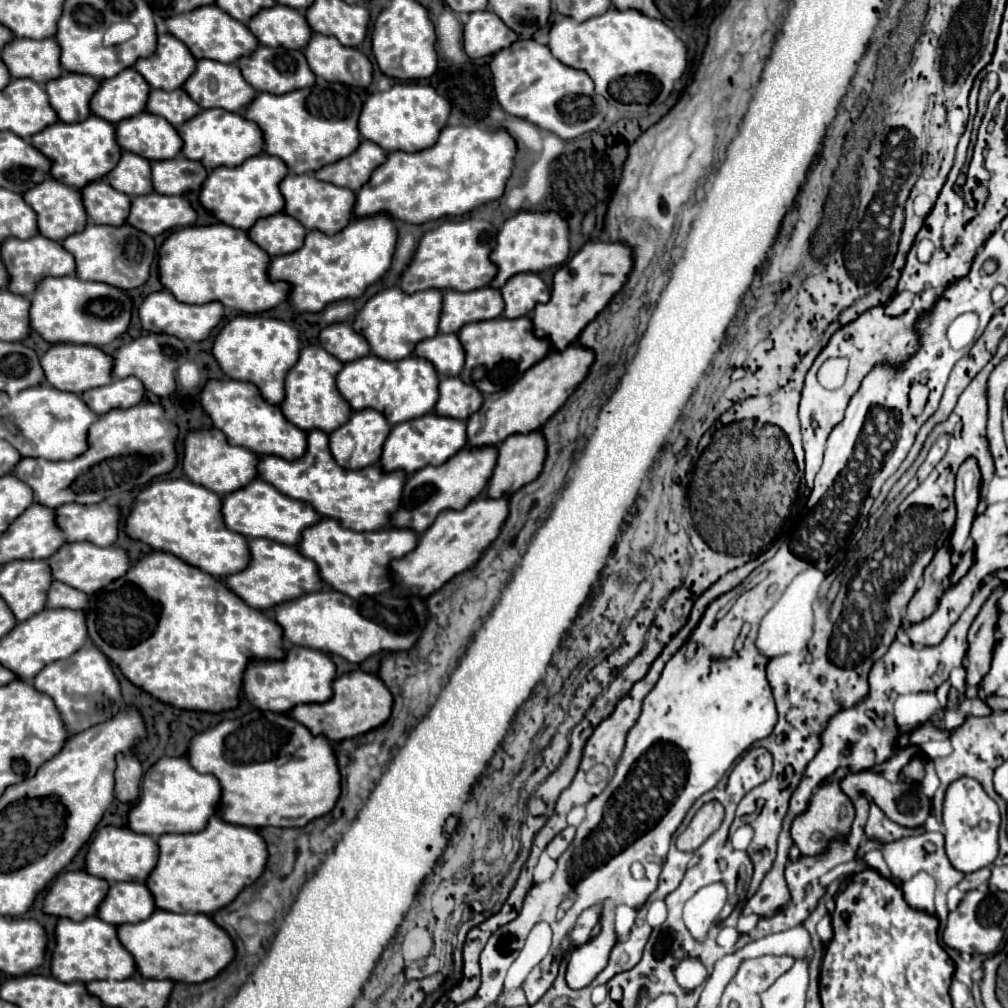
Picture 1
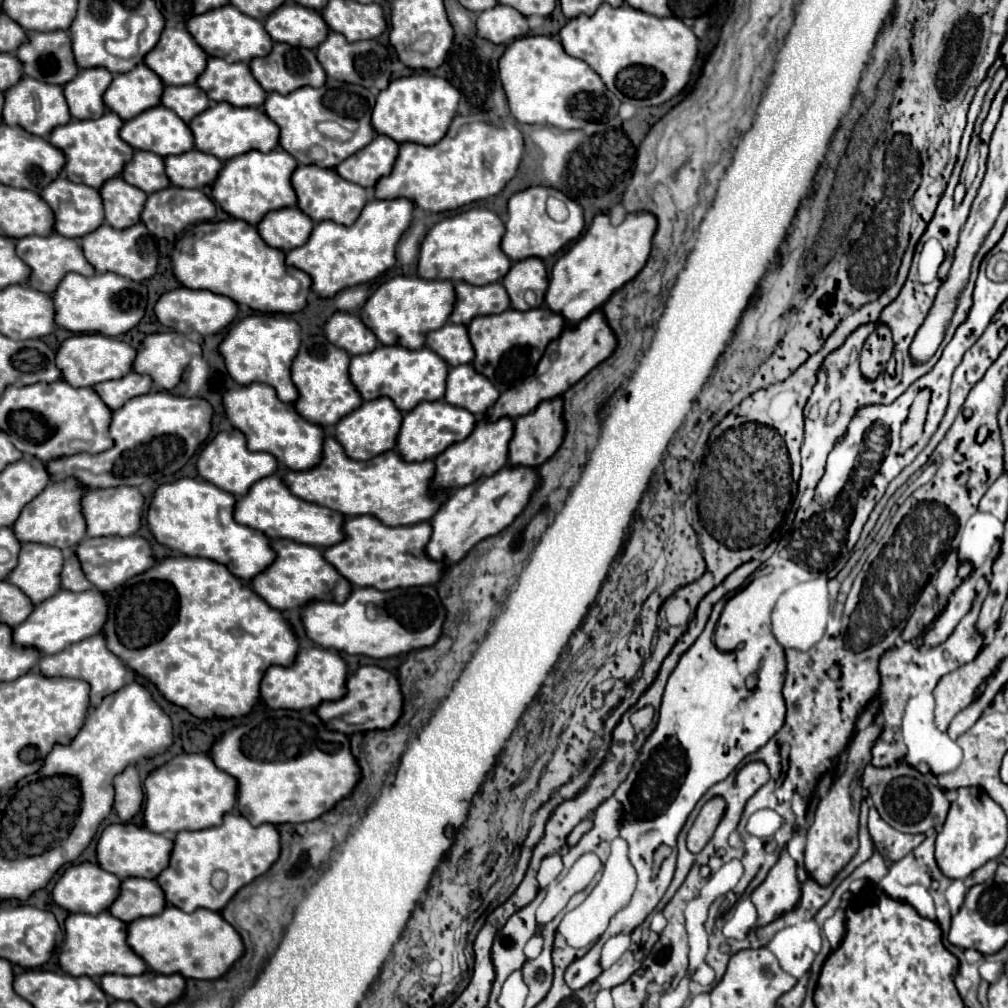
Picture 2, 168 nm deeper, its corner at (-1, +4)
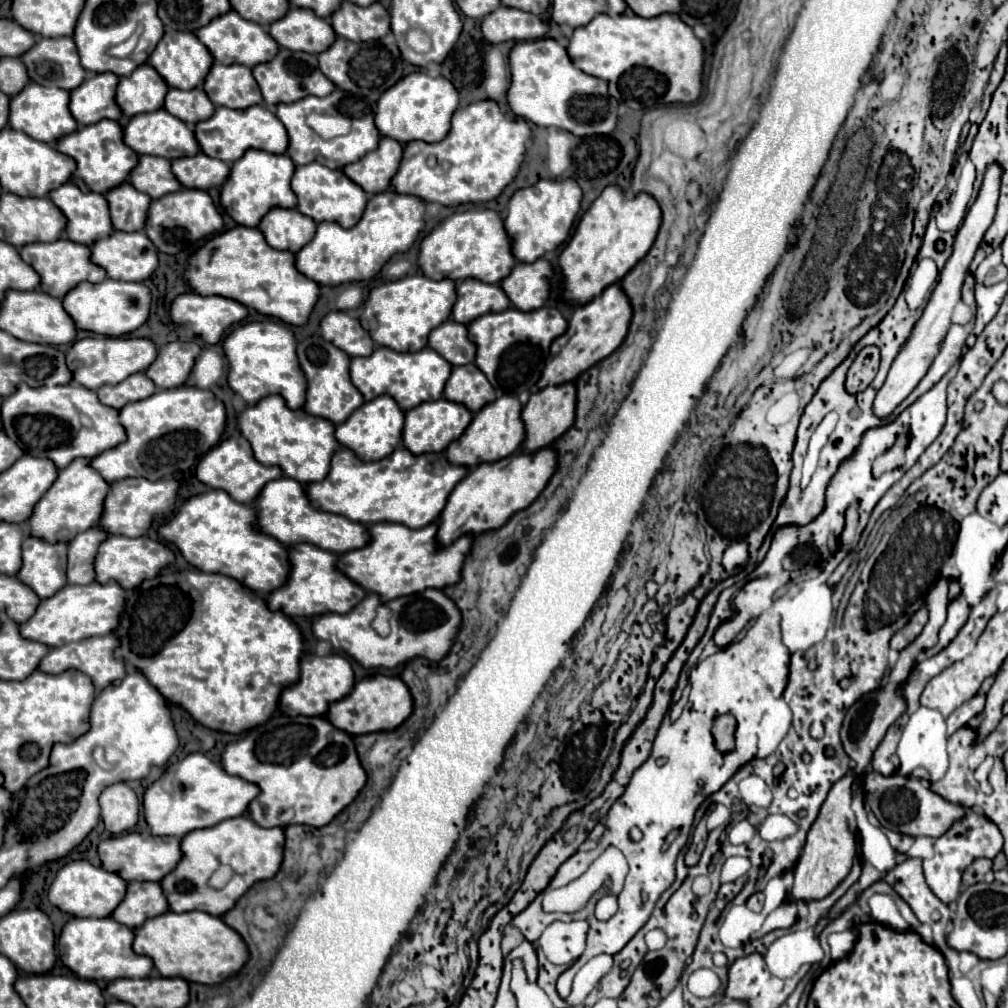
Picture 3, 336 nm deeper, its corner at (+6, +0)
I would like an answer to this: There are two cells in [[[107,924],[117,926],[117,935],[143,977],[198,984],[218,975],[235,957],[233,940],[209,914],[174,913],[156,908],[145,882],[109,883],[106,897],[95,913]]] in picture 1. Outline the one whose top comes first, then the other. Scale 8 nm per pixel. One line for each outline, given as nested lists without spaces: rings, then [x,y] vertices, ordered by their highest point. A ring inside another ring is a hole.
[[[119,881],[109,883],[106,897],[103,897],[95,915],[107,924],[119,926],[142,922],[156,909],[145,882]]]
[[[156,909],[142,922],[117,926],[117,935],[143,977],[198,984],[218,975],[235,957],[233,940],[209,914],[174,913]]]

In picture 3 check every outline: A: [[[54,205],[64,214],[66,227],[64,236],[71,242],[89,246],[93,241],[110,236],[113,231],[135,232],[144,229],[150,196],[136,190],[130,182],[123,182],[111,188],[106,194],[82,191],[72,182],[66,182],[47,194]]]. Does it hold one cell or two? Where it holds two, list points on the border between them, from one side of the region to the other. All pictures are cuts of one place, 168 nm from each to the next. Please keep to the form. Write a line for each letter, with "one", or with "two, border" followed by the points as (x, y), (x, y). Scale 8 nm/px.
A: two, border (104, 195), (108, 213), (113, 230)

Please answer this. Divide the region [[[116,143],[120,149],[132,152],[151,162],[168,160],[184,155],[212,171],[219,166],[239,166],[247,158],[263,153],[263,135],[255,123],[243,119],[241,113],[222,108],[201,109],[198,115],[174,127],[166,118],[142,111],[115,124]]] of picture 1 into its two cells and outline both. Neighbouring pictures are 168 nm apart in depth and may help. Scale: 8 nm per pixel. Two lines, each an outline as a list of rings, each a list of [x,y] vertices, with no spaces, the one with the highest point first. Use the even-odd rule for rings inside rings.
[[[222,108],[201,109],[198,115],[175,127],[183,146],[181,155],[212,171],[219,166],[239,166],[247,158],[263,153],[263,135],[255,123],[243,119],[241,113],[228,112]]]
[[[142,111],[115,124],[116,143],[151,162],[181,155],[182,138],[166,118]]]

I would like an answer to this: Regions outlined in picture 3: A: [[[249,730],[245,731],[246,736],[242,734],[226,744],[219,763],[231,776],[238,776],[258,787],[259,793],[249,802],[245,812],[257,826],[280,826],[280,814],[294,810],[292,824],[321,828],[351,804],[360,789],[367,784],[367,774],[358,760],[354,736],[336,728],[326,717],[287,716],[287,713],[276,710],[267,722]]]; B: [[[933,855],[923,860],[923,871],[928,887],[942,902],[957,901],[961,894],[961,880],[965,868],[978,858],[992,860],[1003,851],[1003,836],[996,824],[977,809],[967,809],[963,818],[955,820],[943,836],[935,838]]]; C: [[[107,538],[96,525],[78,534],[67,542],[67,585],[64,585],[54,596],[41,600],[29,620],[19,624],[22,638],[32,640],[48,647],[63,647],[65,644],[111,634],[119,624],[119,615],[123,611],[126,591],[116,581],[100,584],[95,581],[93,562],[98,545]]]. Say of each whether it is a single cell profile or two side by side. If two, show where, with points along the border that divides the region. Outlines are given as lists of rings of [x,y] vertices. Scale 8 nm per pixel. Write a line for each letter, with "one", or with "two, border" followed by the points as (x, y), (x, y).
A: one
B: one
C: two, border (94, 581), (85, 584), (67, 584)

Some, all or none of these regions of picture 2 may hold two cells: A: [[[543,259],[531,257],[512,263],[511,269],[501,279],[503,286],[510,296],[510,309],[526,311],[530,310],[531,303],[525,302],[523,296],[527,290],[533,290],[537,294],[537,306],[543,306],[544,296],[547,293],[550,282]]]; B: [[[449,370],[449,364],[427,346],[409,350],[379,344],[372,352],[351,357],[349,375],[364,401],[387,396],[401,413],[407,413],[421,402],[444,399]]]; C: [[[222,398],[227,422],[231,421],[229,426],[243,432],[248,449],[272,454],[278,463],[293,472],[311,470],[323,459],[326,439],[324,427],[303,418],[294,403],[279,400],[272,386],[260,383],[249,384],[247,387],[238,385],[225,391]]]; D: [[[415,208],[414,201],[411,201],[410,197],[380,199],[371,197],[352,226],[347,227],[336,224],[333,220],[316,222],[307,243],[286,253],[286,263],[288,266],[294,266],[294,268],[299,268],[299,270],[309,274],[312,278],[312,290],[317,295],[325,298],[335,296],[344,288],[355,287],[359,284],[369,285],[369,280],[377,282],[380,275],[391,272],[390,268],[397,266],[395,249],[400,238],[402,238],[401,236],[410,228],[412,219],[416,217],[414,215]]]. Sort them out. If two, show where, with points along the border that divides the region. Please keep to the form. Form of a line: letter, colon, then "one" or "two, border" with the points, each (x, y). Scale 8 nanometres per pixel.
A: one
B: one
C: one
D: one

